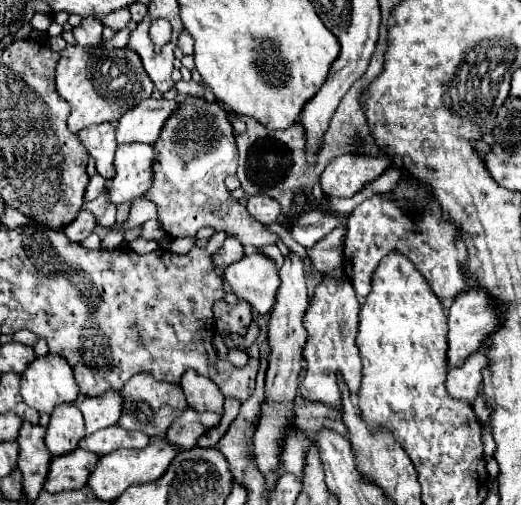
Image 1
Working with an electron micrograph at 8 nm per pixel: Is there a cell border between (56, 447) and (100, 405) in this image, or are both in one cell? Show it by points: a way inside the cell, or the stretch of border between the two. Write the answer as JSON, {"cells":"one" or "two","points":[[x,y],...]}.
{"cells":"two","points":[[77,404],[79,410],[81,410],[82,415],[84,416],[86,435]]}

